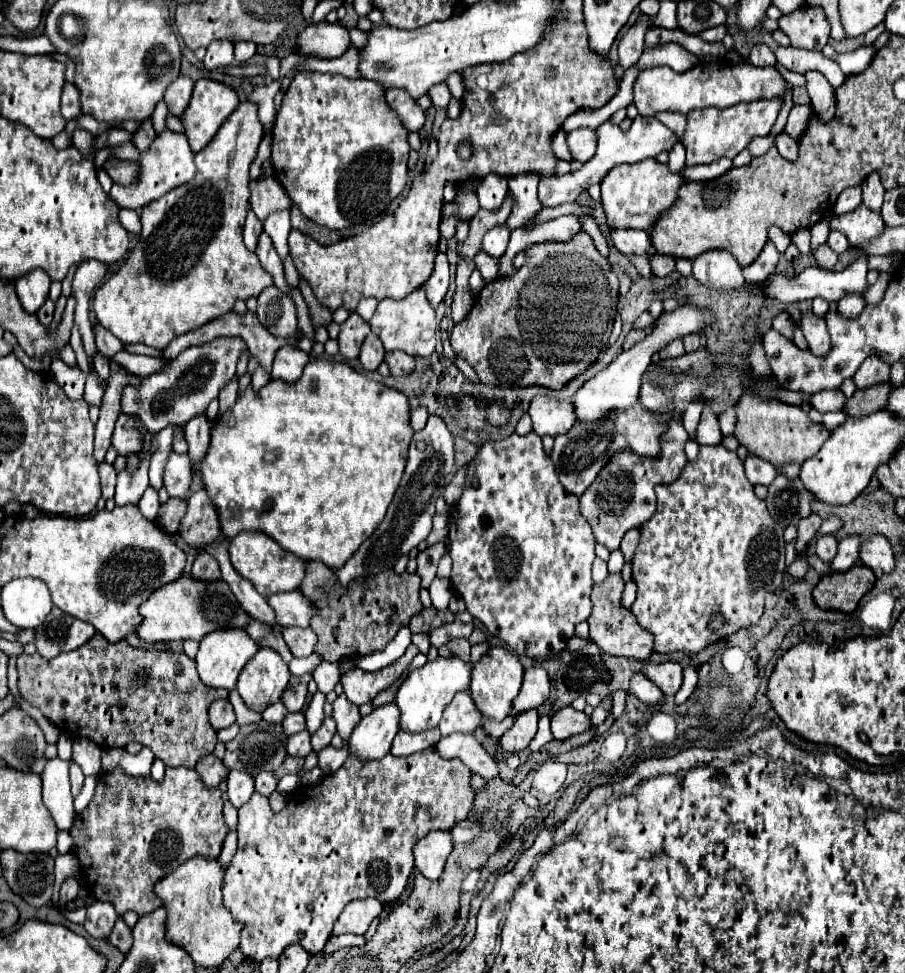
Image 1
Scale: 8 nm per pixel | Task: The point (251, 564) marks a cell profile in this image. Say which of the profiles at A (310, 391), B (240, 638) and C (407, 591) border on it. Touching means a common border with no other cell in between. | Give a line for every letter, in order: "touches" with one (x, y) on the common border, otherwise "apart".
A: touches (273, 539)
B: apart
C: touches (304, 575)

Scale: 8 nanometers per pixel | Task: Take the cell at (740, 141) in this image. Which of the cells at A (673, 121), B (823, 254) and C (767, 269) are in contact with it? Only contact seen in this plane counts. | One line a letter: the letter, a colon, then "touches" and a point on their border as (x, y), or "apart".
A: touches (685, 128)
B: apart
C: apart

